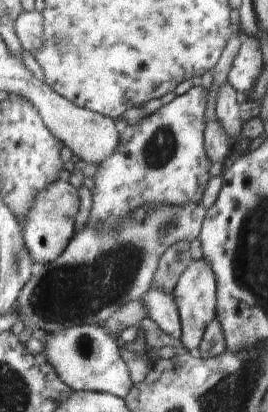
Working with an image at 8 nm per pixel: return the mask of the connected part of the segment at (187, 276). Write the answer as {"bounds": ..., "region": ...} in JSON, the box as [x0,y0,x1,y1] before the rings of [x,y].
{"bounds":[172,258,216,353],"region":[[[203,258],[198,261],[192,260],[179,277],[172,295],[180,316],[182,328],[180,340],[185,348],[196,353],[205,329],[216,318],[216,280],[210,264]]]}

